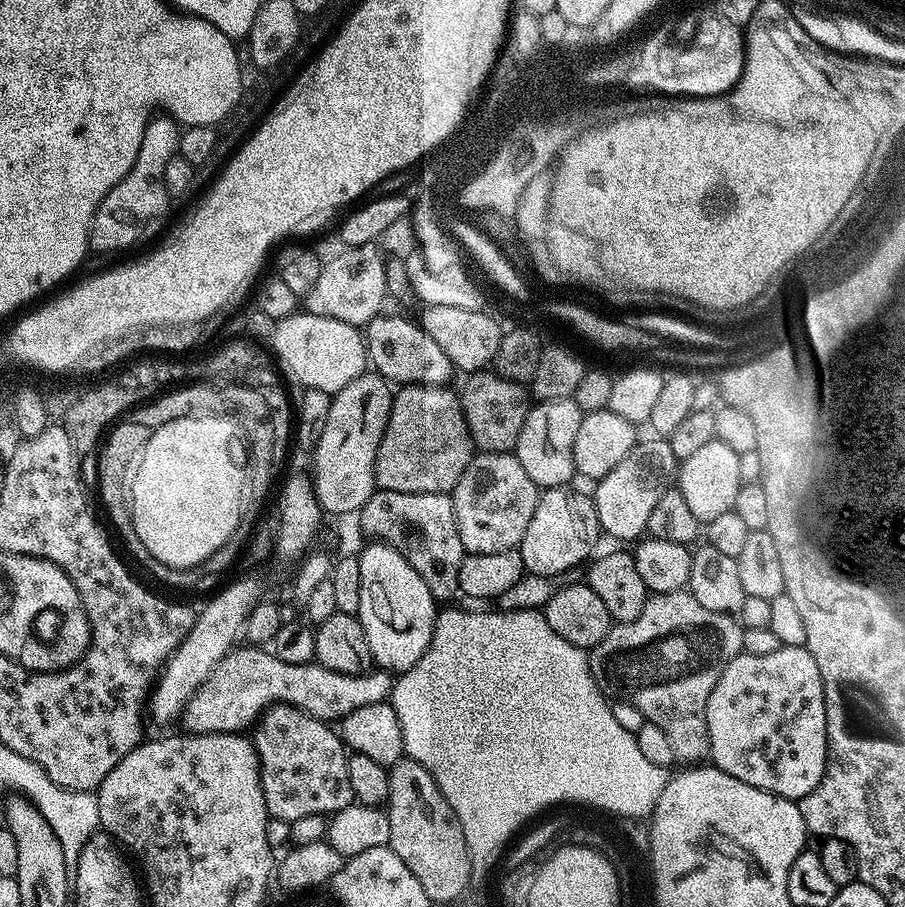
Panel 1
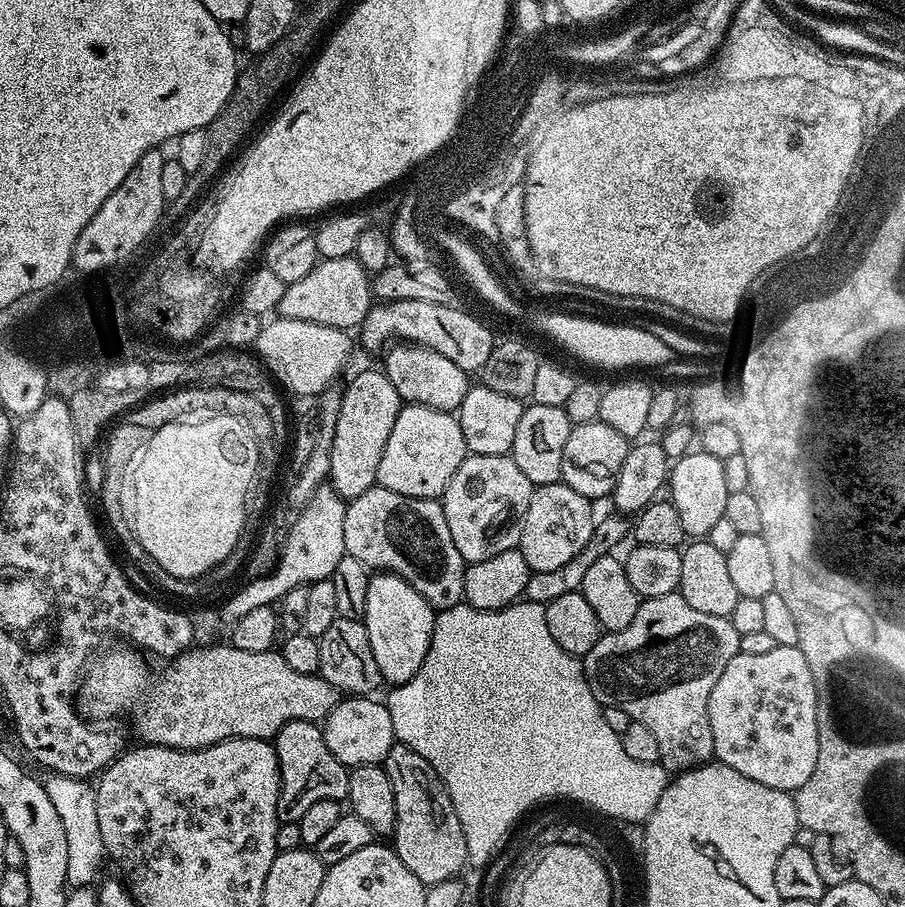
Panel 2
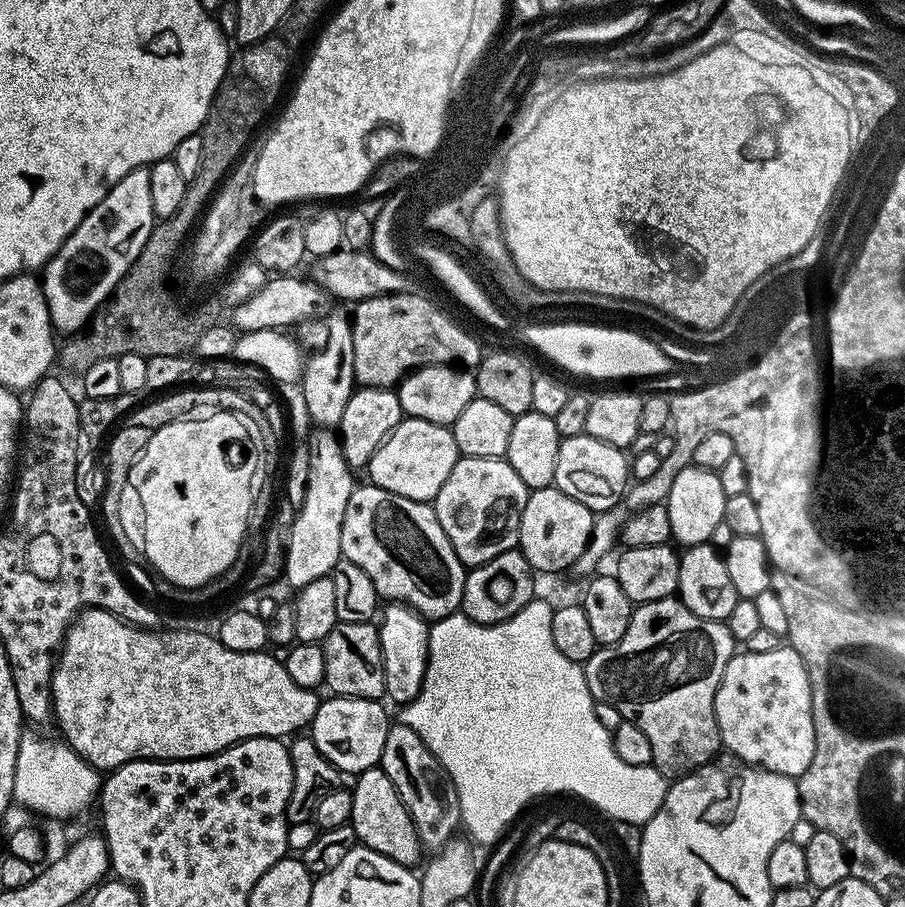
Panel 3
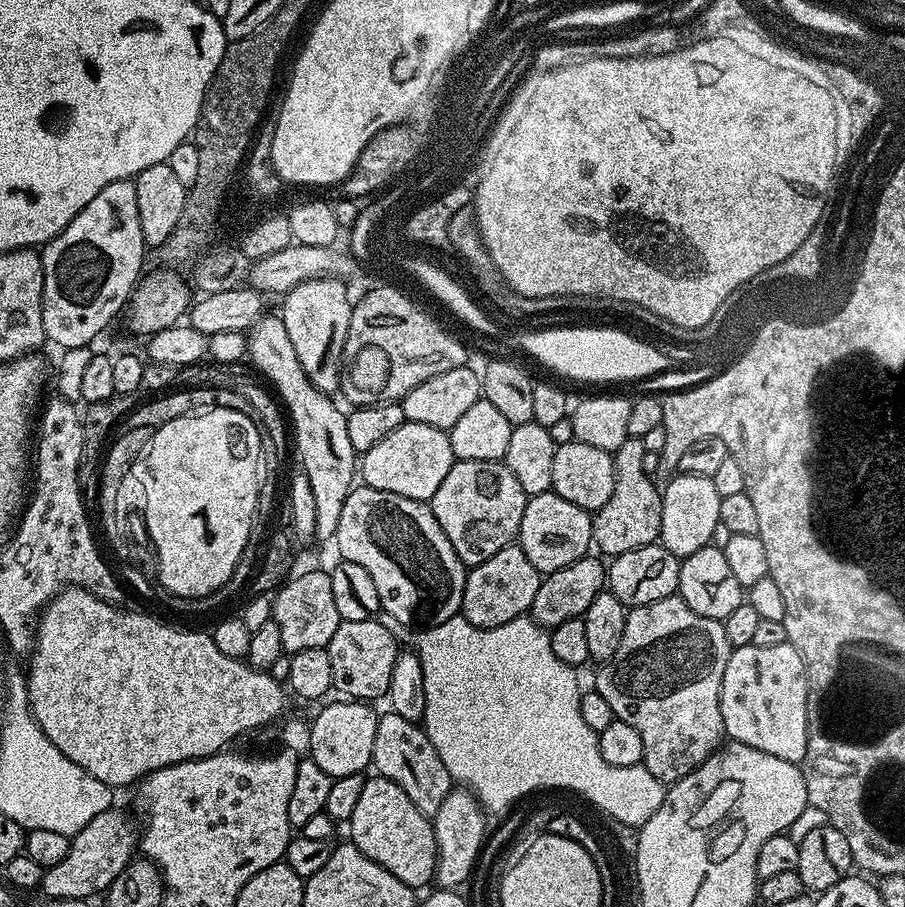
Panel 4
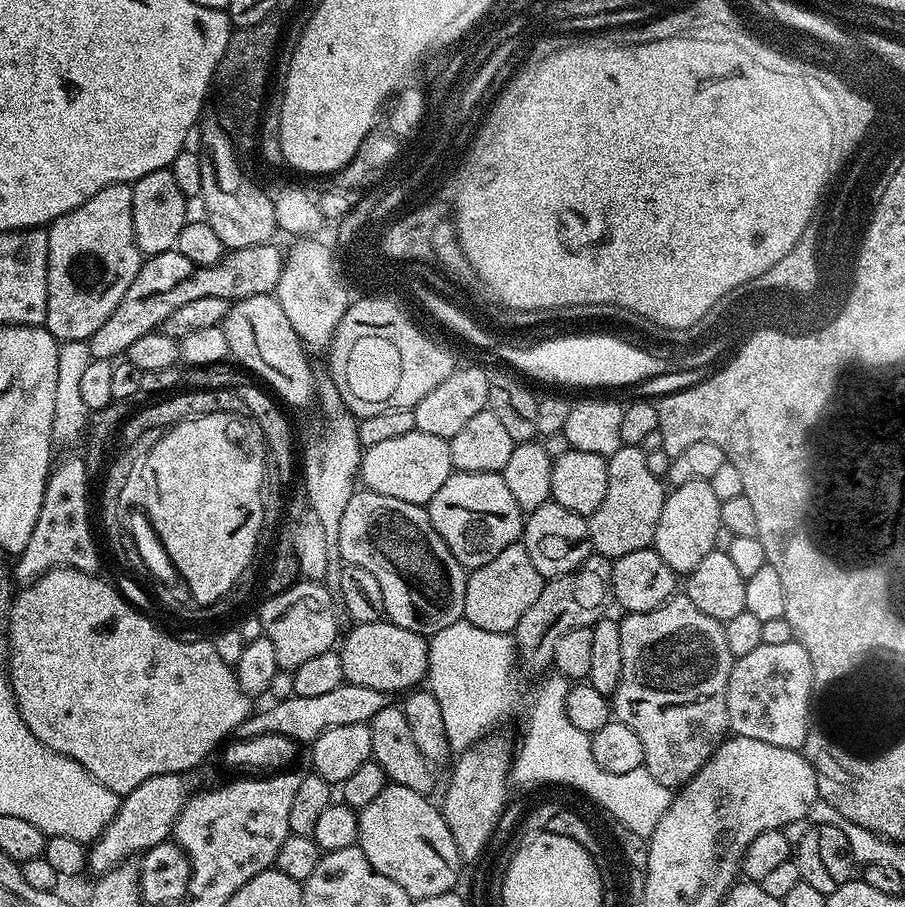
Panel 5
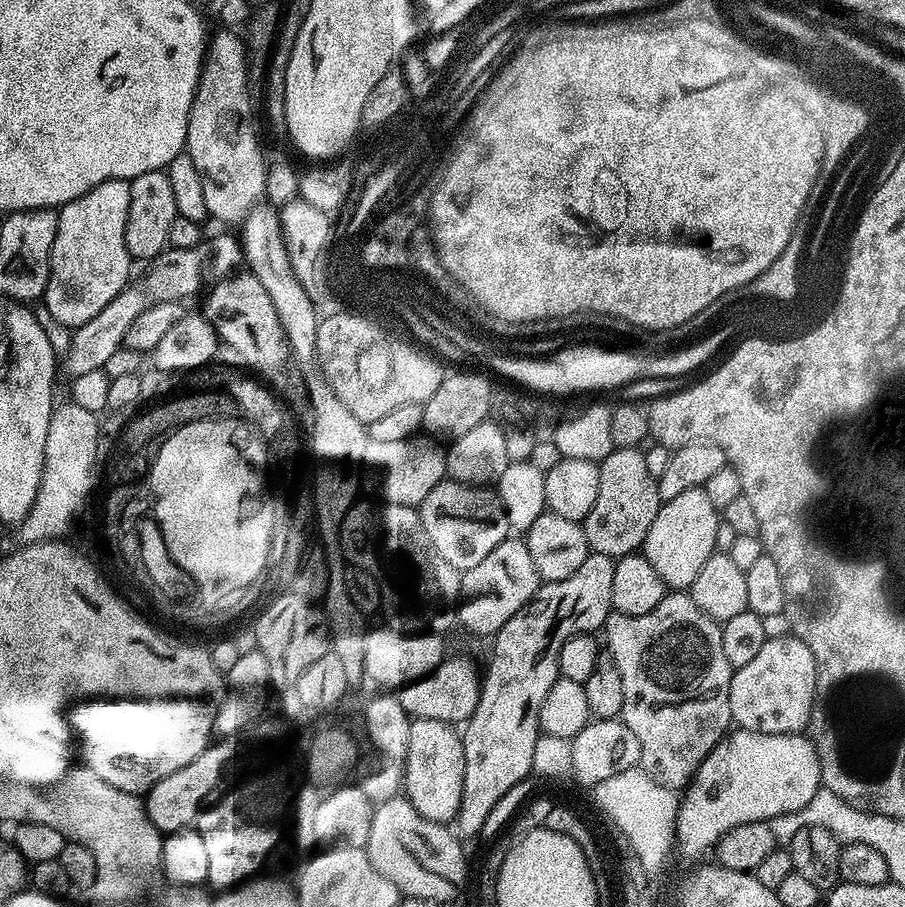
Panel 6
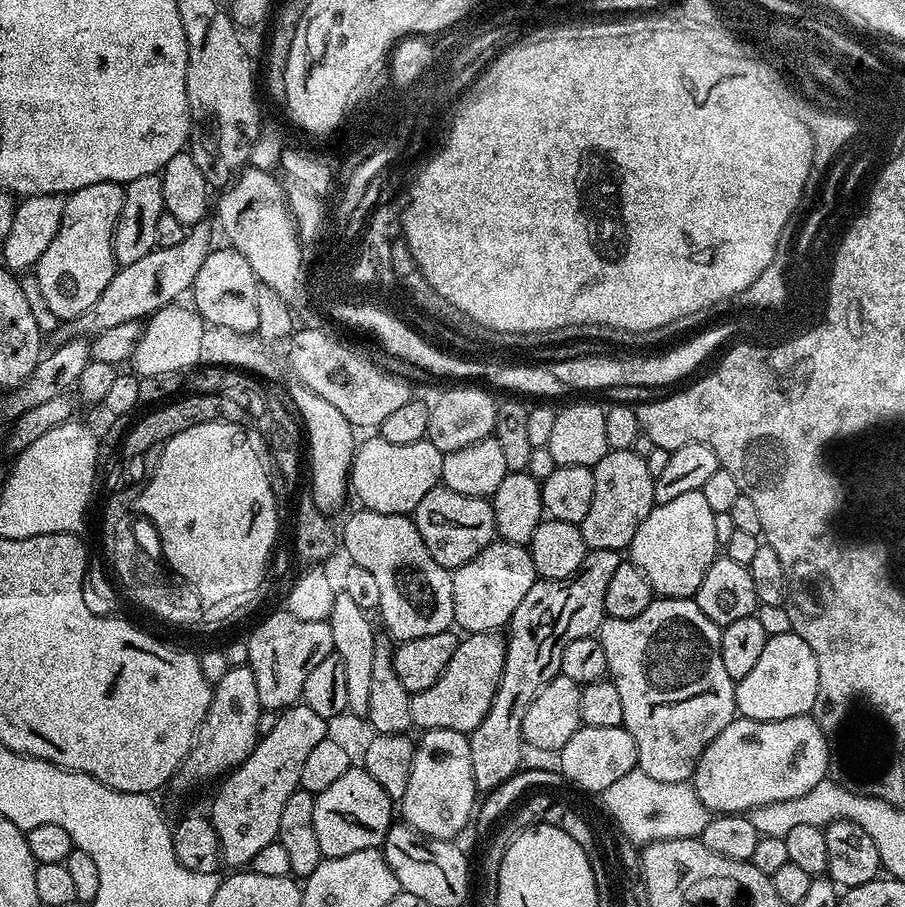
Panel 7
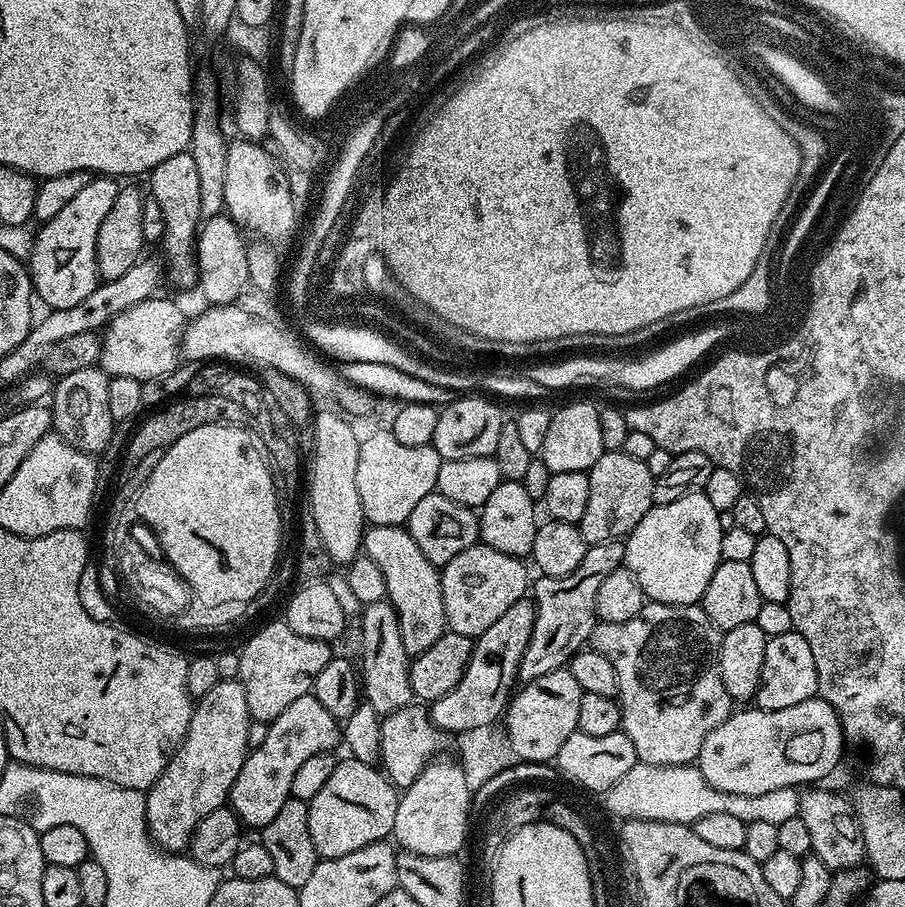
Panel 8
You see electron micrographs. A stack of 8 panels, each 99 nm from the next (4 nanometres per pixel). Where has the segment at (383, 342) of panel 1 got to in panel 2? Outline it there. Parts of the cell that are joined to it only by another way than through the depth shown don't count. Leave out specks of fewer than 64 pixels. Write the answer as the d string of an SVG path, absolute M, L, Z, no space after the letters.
M396 342L383 353L383 356L382 371L390 378L394 390L398 390L404 404L425 404L443 412L455 413L462 398L466 398L470 387L469 373L450 362L446 354L438 354L438 350L423 348L421 344Z

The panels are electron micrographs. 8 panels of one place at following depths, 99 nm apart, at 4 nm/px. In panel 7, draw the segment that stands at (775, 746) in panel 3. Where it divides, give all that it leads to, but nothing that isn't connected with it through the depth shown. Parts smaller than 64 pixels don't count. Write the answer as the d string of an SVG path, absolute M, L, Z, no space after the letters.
M787 632L777 636L769 636L758 662L750 669L746 678L735 681L736 710L743 719L758 722L778 722L782 718L798 718L811 713L814 702L818 698L818 658L797 632Z

